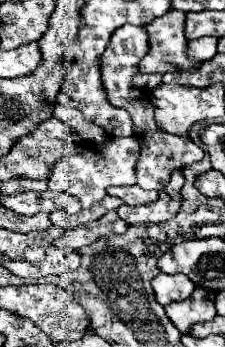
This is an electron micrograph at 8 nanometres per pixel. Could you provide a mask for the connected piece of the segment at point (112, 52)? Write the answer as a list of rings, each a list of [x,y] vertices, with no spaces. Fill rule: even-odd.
[[[122,26],[118,28],[106,52],[102,54],[102,82],[108,94],[108,100],[116,108],[124,108],[130,112],[132,122],[134,122],[134,138],[140,144],[140,160],[136,164],[136,176],[138,176],[138,186],[144,190],[164,190],[164,186],[170,182],[170,174],[174,170],[182,170],[184,166],[190,166],[194,162],[200,162],[204,158],[204,150],[196,146],[190,138],[178,138],[172,134],[166,134],[164,130],[158,130],[154,122],[154,106],[150,100],[150,90],[136,90],[132,86],[132,78],[140,74],[138,62],[148,54],[148,34],[140,26]]]

